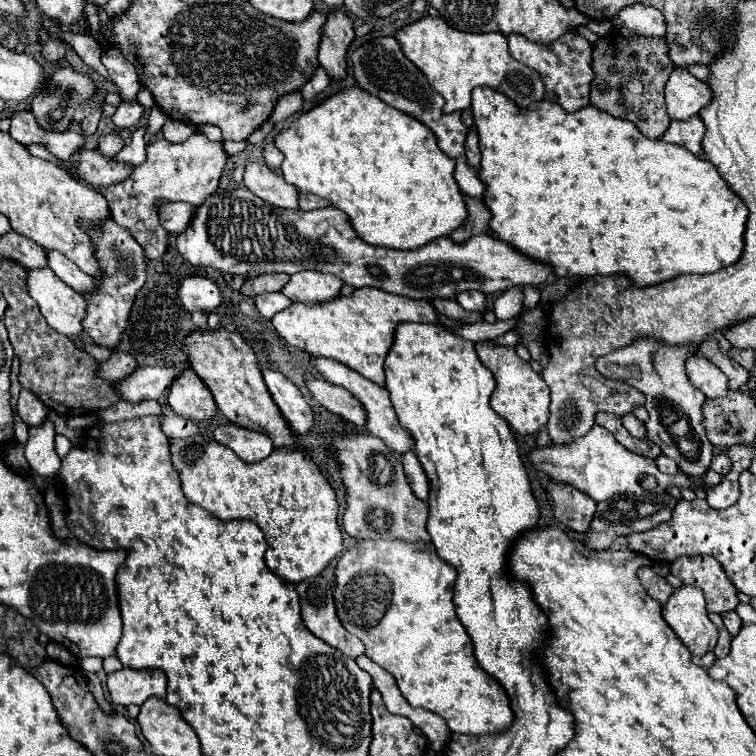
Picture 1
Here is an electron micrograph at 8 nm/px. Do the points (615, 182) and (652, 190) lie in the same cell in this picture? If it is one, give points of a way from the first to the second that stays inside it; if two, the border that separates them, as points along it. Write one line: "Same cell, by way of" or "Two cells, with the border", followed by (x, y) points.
Same cell, by way of (635, 189)

